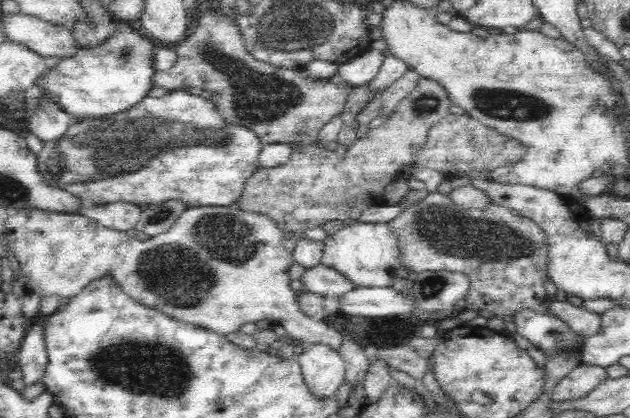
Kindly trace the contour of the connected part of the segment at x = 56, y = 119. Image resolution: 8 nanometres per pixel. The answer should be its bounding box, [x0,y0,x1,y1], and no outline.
[28,96,75,141]

